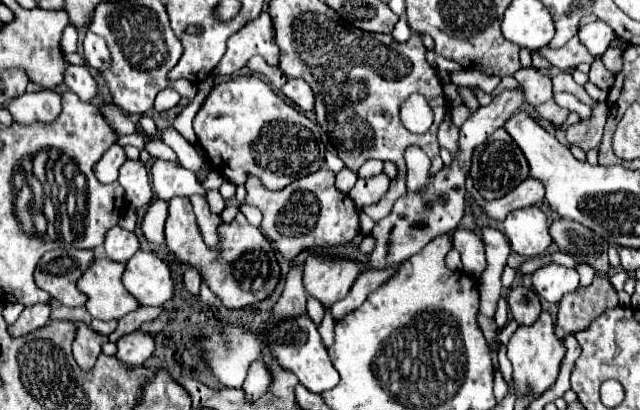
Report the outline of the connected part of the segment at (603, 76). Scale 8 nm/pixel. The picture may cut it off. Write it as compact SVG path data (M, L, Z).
M595 56L593 64L591 64L591 70L589 70L589 80L603 90L609 90L611 84L615 82L615 74L603 66L601 56Z

